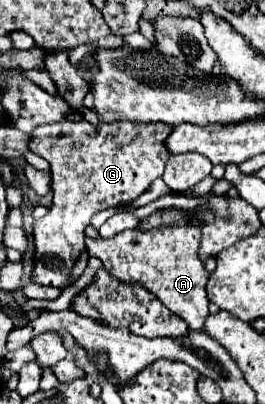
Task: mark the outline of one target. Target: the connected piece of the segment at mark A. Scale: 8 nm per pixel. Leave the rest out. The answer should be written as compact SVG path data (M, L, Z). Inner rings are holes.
M164 227L162 231L140 233L136 229L118 233L116 239L90 239L86 237L88 253L102 259L104 267L120 281L128 285L142 285L156 295L172 313L180 315L190 329L200 331L202 321L208 317L206 281L208 273L202 263L196 261L198 229L190 227Z

